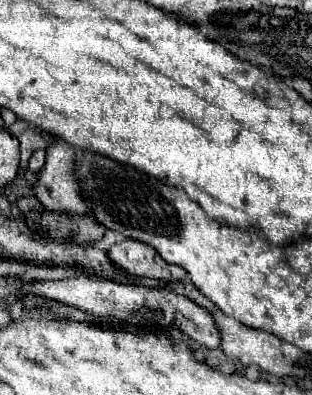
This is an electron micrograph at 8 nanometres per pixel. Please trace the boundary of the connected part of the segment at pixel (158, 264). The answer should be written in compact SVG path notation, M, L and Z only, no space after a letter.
M122 240L116 242L110 250L110 258L114 260L114 264L118 264L122 270L126 270L128 274L134 276L144 276L144 278L160 278L160 280L182 280L186 276L186 272L176 266L176 264L168 264L166 260L162 260L162 256L158 256L158 252L154 252L154 248L150 248L148 244L142 244L138 240Z

